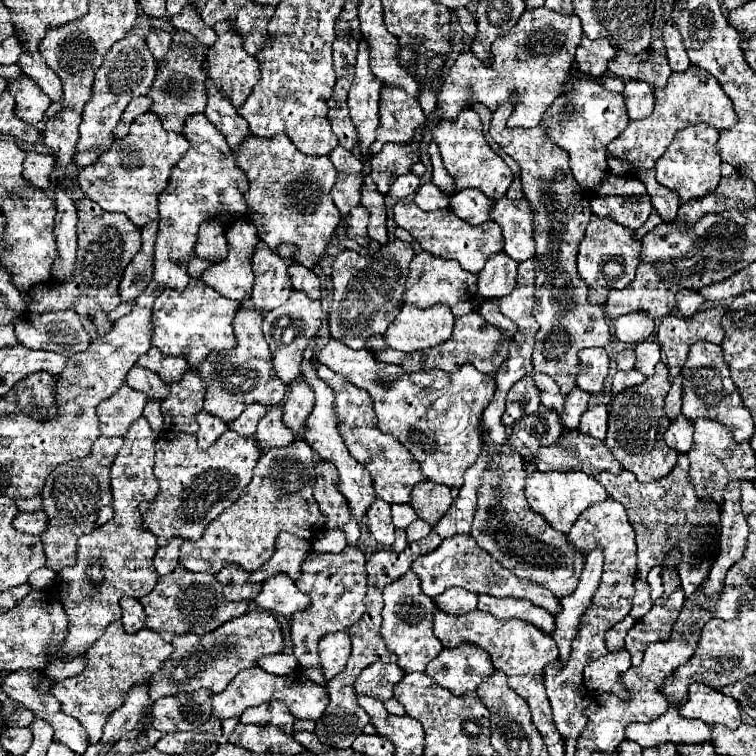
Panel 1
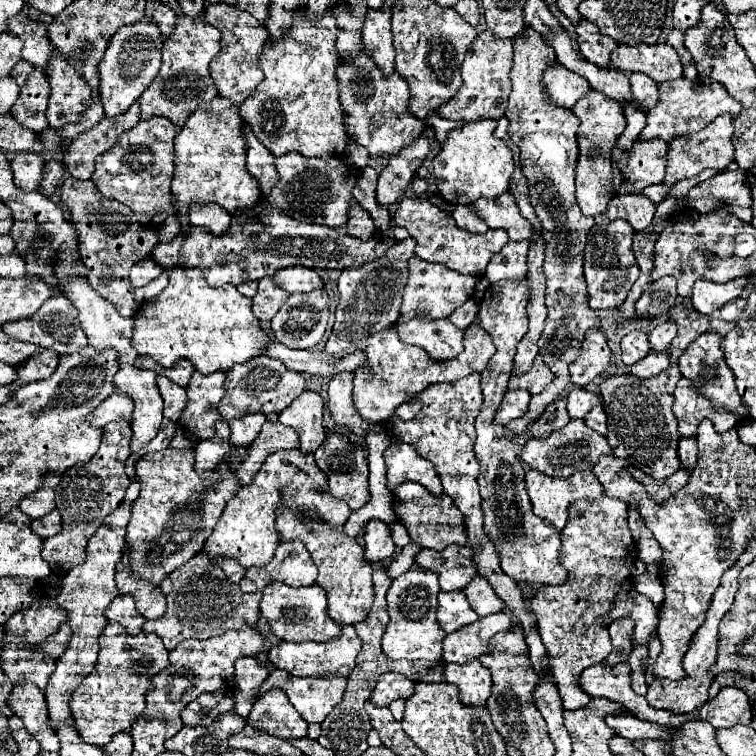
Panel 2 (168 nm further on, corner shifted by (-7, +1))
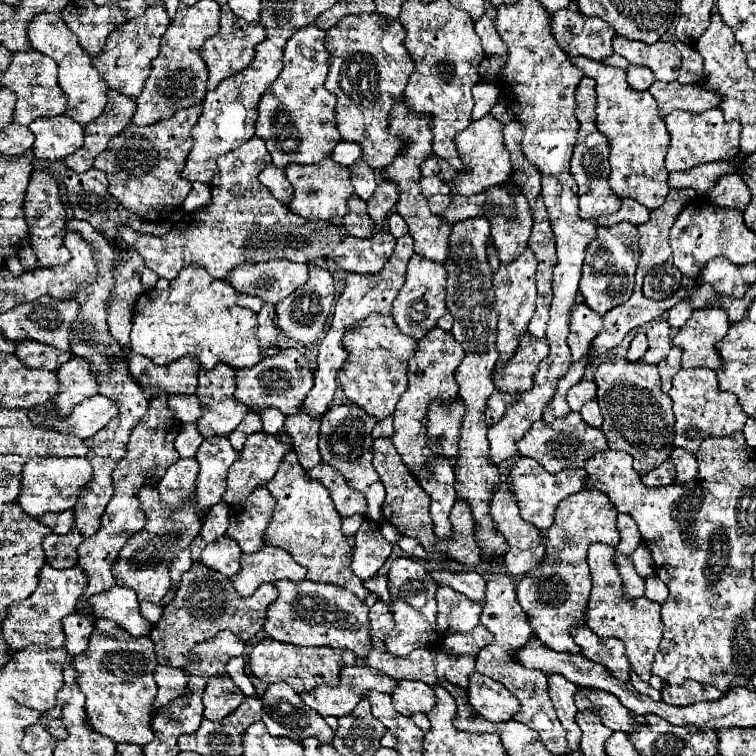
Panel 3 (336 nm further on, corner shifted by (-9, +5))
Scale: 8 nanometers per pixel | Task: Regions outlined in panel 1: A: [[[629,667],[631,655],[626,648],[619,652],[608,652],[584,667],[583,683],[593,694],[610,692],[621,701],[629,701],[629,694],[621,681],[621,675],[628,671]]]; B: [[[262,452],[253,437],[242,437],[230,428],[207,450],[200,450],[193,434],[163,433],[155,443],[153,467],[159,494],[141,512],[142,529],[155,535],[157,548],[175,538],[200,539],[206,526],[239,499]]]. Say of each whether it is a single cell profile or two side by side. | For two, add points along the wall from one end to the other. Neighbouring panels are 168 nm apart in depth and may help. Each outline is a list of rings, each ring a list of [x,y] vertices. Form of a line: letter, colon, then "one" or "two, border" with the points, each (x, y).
A: one
B: one

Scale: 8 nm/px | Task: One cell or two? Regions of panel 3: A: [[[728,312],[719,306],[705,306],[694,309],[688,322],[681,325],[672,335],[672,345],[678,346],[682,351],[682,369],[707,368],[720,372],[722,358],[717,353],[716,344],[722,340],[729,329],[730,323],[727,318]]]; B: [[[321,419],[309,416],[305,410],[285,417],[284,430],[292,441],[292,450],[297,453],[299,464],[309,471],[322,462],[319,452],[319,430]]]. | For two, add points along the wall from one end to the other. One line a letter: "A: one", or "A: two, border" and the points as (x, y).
A: one
B: one

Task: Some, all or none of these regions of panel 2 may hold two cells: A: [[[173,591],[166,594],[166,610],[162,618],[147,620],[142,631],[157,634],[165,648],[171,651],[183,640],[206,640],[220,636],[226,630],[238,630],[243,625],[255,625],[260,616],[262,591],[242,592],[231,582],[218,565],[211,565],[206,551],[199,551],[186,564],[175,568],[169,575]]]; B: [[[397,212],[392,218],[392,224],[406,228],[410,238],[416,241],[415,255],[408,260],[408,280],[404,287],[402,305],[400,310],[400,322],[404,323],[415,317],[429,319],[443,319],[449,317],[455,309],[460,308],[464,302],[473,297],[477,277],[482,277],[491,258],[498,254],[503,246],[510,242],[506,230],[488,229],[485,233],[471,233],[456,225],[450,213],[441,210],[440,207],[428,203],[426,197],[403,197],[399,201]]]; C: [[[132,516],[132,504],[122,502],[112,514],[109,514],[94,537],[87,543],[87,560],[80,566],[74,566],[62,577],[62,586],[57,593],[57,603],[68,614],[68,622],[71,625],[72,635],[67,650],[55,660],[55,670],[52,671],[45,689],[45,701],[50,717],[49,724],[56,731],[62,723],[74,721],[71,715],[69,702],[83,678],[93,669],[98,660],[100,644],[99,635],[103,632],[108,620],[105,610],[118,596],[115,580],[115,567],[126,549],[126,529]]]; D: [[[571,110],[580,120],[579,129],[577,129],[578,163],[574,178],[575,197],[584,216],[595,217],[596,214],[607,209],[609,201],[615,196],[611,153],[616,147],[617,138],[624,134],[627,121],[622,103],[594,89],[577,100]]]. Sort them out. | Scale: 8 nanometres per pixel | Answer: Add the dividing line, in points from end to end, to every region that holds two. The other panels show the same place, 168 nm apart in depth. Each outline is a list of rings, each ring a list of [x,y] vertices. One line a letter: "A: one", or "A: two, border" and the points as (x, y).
A: one
B: two, border (415, 255), (427, 261), (443, 263), (456, 271), (472, 274), (476, 277)
C: one
D: one

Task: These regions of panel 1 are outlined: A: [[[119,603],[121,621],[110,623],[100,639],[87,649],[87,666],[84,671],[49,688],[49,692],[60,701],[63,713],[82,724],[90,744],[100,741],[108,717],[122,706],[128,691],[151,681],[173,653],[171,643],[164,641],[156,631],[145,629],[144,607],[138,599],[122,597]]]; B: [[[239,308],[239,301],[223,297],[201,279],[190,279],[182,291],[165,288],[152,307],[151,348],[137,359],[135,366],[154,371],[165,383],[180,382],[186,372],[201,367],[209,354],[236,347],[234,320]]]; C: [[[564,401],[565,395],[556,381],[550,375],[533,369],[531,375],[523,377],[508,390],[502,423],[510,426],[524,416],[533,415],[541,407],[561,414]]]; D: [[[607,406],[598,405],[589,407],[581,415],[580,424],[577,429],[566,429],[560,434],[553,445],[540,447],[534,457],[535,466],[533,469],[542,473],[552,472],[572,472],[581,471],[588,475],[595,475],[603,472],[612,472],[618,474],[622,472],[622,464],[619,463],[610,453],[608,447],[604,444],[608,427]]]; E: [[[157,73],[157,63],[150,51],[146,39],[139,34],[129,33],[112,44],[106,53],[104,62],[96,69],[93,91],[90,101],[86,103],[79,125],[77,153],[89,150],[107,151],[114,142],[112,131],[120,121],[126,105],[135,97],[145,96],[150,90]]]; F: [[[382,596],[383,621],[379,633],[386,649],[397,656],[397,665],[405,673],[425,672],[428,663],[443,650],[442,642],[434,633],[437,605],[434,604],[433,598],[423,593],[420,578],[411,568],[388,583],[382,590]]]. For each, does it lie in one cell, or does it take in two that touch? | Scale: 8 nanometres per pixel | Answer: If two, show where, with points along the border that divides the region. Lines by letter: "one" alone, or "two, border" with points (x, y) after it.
A: two, border (121, 621), (125, 632), (135, 632), (142, 628), (144, 629)
B: two, border (151, 347), (154, 346), (164, 354), (181, 356), (186, 361), (189, 369)
C: two, border (530, 375), (539, 393), (539, 403), (542, 406)
D: two, border (577, 429), (590, 434), (603, 441)
E: one
F: one

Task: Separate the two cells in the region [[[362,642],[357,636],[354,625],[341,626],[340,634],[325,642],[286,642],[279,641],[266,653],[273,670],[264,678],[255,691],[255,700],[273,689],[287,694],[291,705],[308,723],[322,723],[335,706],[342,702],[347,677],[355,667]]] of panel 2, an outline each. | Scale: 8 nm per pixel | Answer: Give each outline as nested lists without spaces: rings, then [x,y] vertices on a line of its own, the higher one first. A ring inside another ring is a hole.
[[[344,625],[341,626],[340,634],[331,638],[331,641],[299,643],[279,641],[277,646],[271,647],[265,653],[273,668],[286,670],[292,676],[324,678],[340,675],[348,677],[355,667],[357,655],[361,648],[362,642],[356,634],[354,625]]]
[[[273,668],[270,674],[264,678],[261,685],[255,691],[255,700],[263,696],[273,689],[280,689],[287,694],[291,705],[300,716],[304,718],[308,723],[322,723],[326,716],[333,711],[335,706],[342,702],[343,693],[346,688],[347,677],[340,675],[327,676],[324,678],[316,678],[312,676],[298,677],[288,674],[286,670],[280,670],[280,668]]]

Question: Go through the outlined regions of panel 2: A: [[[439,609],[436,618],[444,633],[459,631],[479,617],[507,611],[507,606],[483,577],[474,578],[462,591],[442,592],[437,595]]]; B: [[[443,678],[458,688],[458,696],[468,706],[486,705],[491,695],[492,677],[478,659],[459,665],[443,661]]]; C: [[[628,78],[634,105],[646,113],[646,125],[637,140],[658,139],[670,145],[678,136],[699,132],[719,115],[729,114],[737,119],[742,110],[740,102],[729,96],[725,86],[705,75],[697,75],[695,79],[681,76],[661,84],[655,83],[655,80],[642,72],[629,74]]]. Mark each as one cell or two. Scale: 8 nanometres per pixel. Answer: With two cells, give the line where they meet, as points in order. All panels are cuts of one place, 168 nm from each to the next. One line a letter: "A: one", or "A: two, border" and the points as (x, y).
A: two, border (462, 590), (470, 607), (480, 616)
B: one
C: two, border (658, 84), (658, 100), (646, 113)

